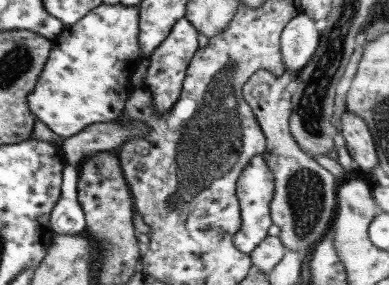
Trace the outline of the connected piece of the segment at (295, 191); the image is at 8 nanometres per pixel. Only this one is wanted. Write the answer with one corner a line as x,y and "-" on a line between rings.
284,71
279,77
266,73
251,74
242,85
242,97
264,134
263,157
274,174
273,196
268,203
270,220
279,227
278,239
286,249
303,252
309,257
316,243
331,227
336,209
338,182
313,157
297,146
289,132
288,118
291,114
290,98
294,82
295,77
289,71

